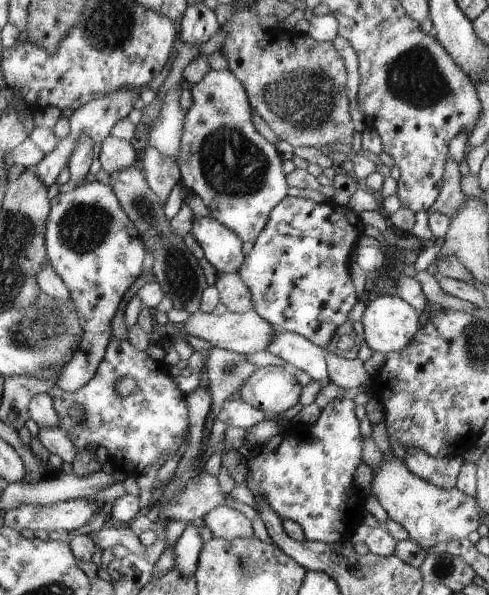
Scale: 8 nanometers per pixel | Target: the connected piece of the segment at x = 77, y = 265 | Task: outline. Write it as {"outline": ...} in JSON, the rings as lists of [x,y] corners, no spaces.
{"outline":[[[97,180],[87,185],[76,185],[66,193],[59,192],[50,200],[50,204],[44,235],[48,263],[68,287],[75,311],[79,315],[79,325],[83,329],[78,353],[74,354],[73,359],[61,369],[61,375],[57,379],[59,389],[73,393],[93,379],[112,337],[111,319],[117,313],[124,293],[127,293],[133,282],[141,275],[143,259],[149,251],[110,185]]]}

